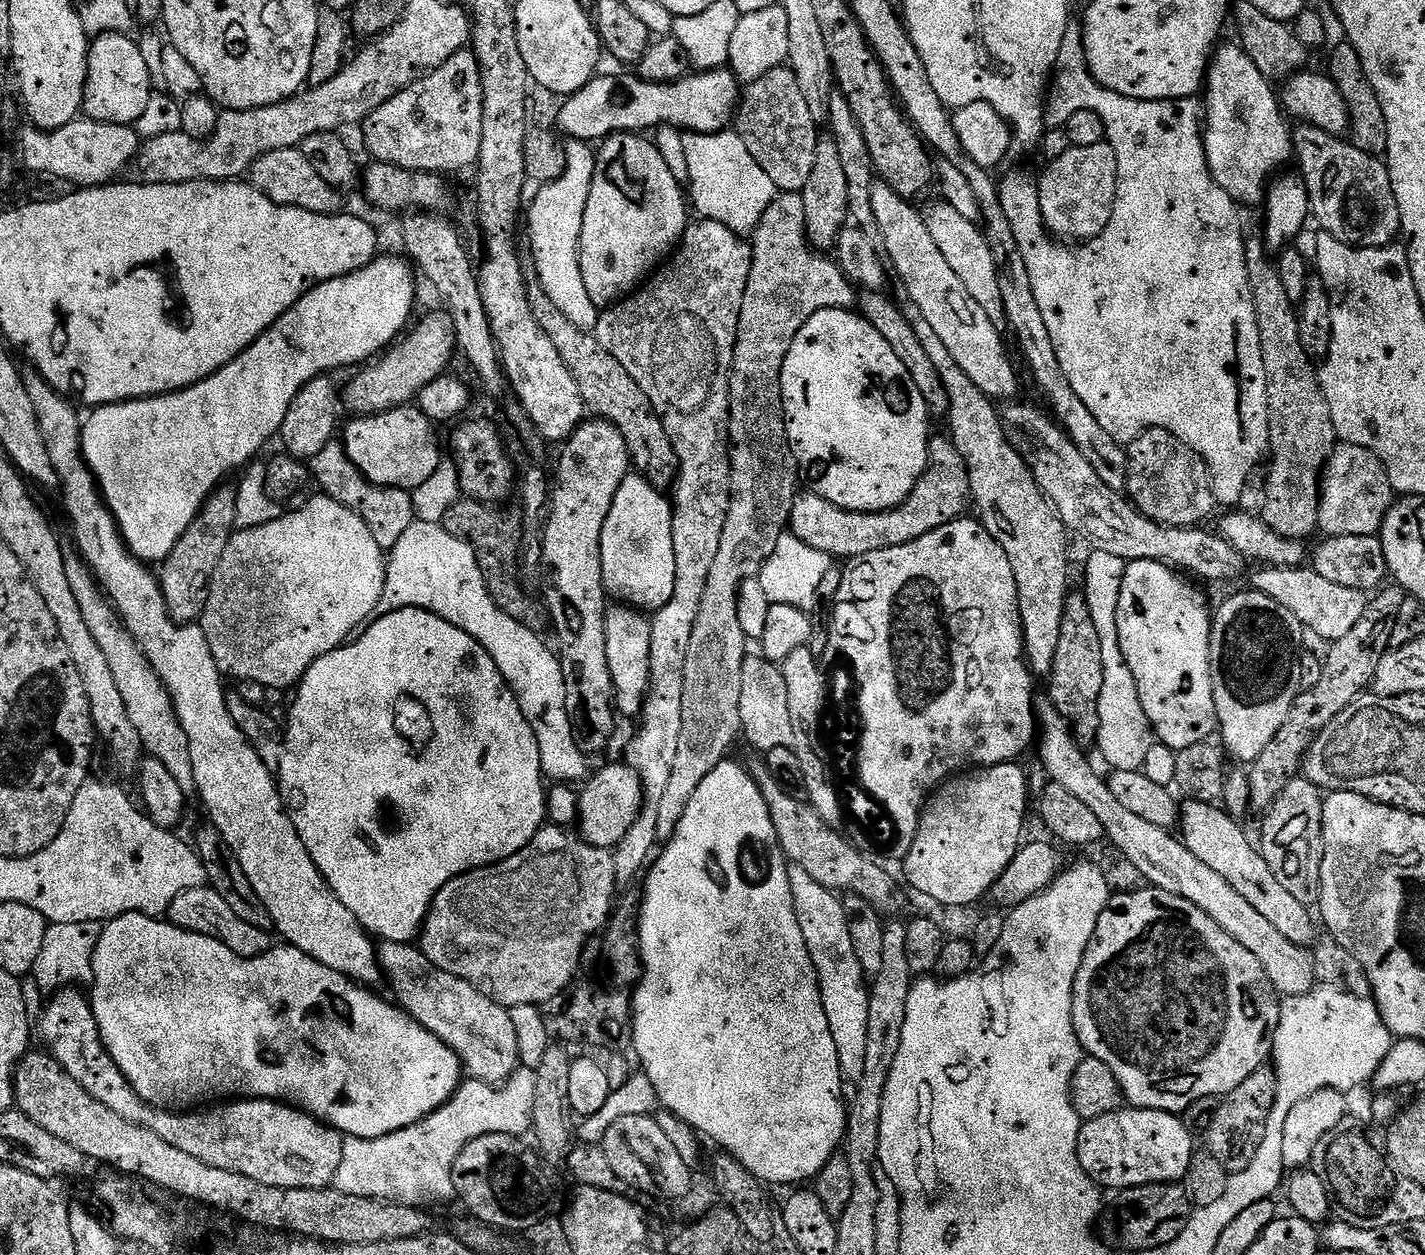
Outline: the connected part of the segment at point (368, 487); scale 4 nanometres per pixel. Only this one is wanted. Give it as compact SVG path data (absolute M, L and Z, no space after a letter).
M333 442L322 446L318 454L310 462L310 476L313 481L320 483L319 491L331 500L338 501L342 506L353 508L370 526L370 534L374 534L374 542L385 550L390 550L410 530L416 519L413 493L402 488L389 488L375 484L360 472L354 462L347 456L343 443Z

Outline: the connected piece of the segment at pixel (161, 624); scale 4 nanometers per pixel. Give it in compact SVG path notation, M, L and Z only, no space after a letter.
M39 374L31 375L24 376L26 394L34 402L46 454L50 454L50 462L60 479L64 508L72 519L76 550L168 691L178 722L186 730L186 742L190 742L194 782L198 800L208 811L207 819L222 834L230 850L234 850L242 874L250 878L254 894L270 914L272 928L280 931L291 947L358 984L376 986L382 980L377 945L358 918L332 893L318 866L314 866L314 858L302 846L302 838L298 838L298 830L294 830L284 807L277 777L258 758L246 734L234 726L225 681L214 662L214 654L210 654L210 642L206 642L203 628L196 622L177 624L173 620L157 573L128 551L120 527L87 468L80 450L82 416L76 413L71 399L50 387Z

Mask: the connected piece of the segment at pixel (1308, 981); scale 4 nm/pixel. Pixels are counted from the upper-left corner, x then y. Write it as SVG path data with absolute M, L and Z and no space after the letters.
M1037 699L1034 711L1038 717L1038 760L1043 764L1048 780L1063 786L1069 794L1074 794L1074 798L1080 799L1097 815L1098 822L1102 822L1104 827L1107 843L1112 843L1111 847L1115 851L1126 854L1126 858L1130 858L1130 862L1134 862L1134 866L1142 870L1151 887L1178 894L1178 898L1186 898L1186 902L1194 902L1198 910L1210 914L1210 918L1214 918L1214 922L1218 922L1218 926L1222 926L1222 930L1226 930L1226 934L1230 934L1234 942L1246 946L1246 950L1250 950L1250 954L1258 958L1262 970L1266 970L1266 978L1270 978L1281 997L1301 996L1317 987L1312 954L1308 948L1300 948L1290 942L1290 938L1281 934L1263 914L1258 914L1258 910L1254 910L1254 906L1250 906L1250 902L1246 902L1246 898L1242 898L1242 894L1238 894L1238 890L1234 890L1234 886L1230 886L1230 882L1226 882L1222 874L1210 870L1206 862L1198 862L1198 858L1190 854L1179 835L1173 834L1169 829L1154 826L1154 822L1145 822L1143 818L1138 818L1138 814L1126 810L1126 806L1122 806L1122 802L1114 798L1114 790L1110 790L1107 779L1096 773L1095 766L1084 753L1087 751L1051 699Z

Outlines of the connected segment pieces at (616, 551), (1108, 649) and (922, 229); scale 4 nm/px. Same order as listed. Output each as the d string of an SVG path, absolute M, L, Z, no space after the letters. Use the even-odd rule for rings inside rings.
M630 474L614 494L614 506L602 526L602 578L613 601L637 610L666 606L674 595L672 504L645 476Z
M1093 551L1088 565L1084 568L1084 585L1082 591L1088 598L1090 614L1094 617L1094 626L1098 630L1098 643L1102 646L1102 698L1098 698L1098 722L1100 729L1096 735L1095 747L1100 748L1109 769L1121 772L1130 770L1139 772L1146 762L1146 754L1150 754L1150 746L1154 742L1152 723L1146 718L1146 710L1142 710L1142 702L1138 698L1138 686L1134 682L1134 674L1130 674L1130 666L1120 649L1118 642L1118 598L1122 590L1122 578L1126 561L1115 554Z
M883 182L873 183L872 201L874 202L874 218L879 231L884 232L883 251L892 258L897 272L900 274L903 287L907 288L909 299L922 310L926 322L934 326L934 332L950 350L958 366L966 370L974 386L982 390L996 402L1008 402L1020 388L1020 380L1016 377L1016 368L1004 349L1004 340L1000 337L1001 329L970 298L970 290L950 270L950 262L942 258L942 250L938 250L934 238L930 238L930 230L925 217L916 212L908 216L908 228L896 228L896 220L904 216L906 202L888 184ZM888 251L888 252L887 252Z

